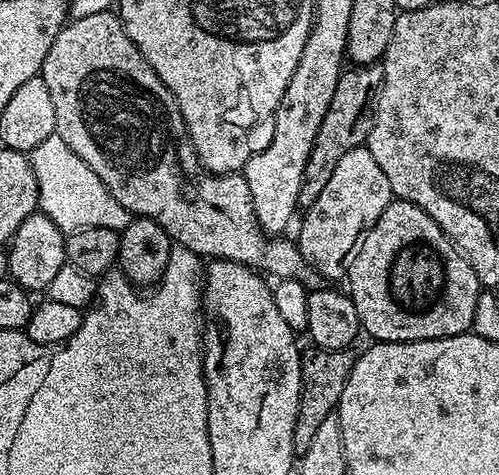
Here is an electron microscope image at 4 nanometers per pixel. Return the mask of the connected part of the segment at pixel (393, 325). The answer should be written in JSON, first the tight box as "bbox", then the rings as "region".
{"bbox":[347,198,482,343],"region":[[[393,198],[392,202],[386,205],[382,217],[378,217],[378,221],[364,234],[363,239],[360,240],[348,265],[347,283],[349,287],[347,287],[347,290],[350,292],[354,301],[354,309],[358,309],[358,317],[360,318],[360,326],[363,334],[365,336],[367,334],[373,335],[371,338],[377,343],[409,343],[410,341],[454,337],[455,335],[463,335],[471,332],[472,322],[474,321],[474,309],[478,305],[478,297],[482,290],[482,285],[478,281],[474,269],[470,269],[466,257],[452,244],[450,237],[438,225],[438,221],[434,221],[434,217],[430,217],[430,213],[426,213],[418,205],[398,198]]]}

